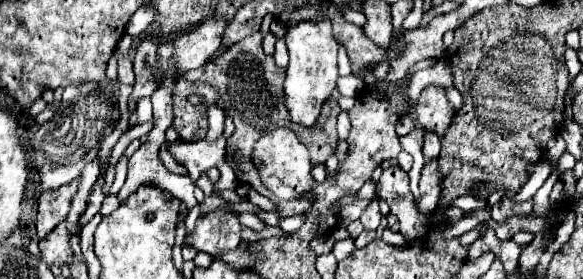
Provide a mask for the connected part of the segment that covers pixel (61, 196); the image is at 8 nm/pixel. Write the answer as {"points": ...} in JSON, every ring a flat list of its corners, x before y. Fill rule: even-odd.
{"points":[[79,180,69,182,65,188,61,186,61,188,57,188,57,190,41,192,41,196,39,196,39,206,37,206,37,218,35,218,35,230,37,230,37,236,39,236,39,238,45,238,59,222,65,220,65,216,67,216,67,212,69,212,69,206,71,206,71,198,73,198,73,194,77,192,77,184,79,184]]}

